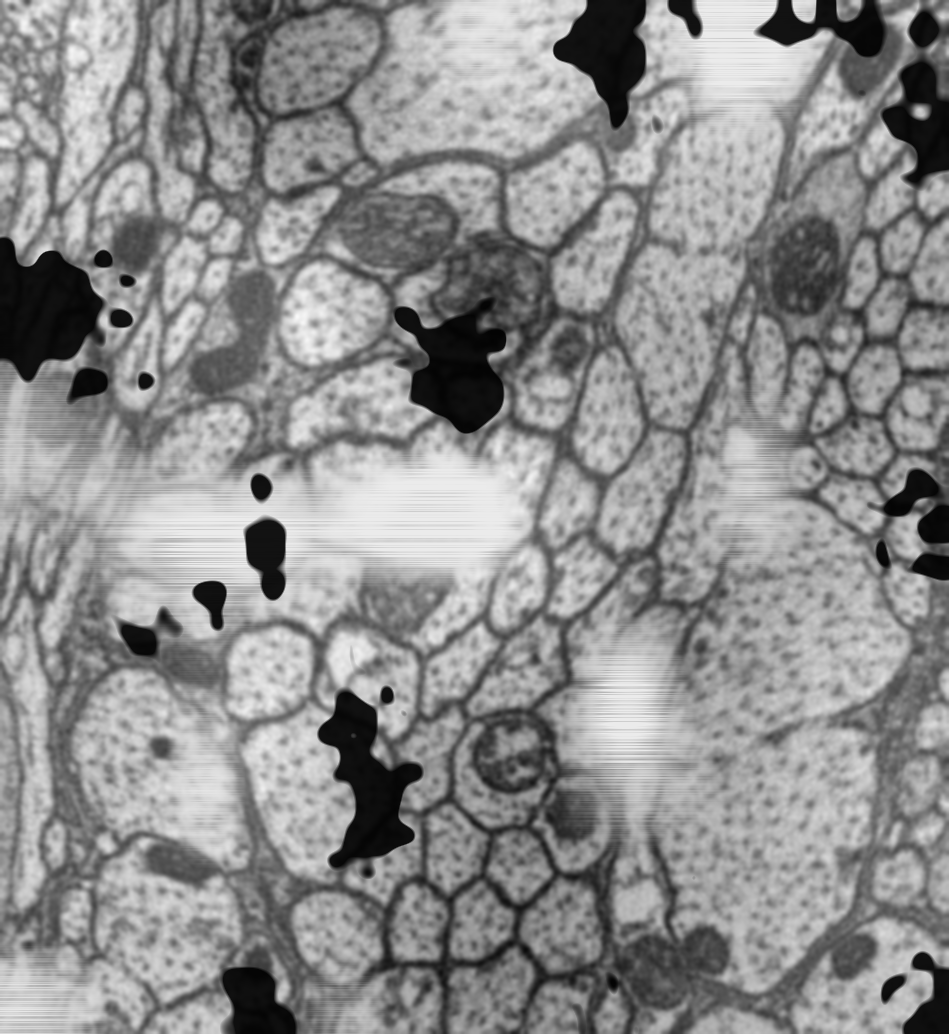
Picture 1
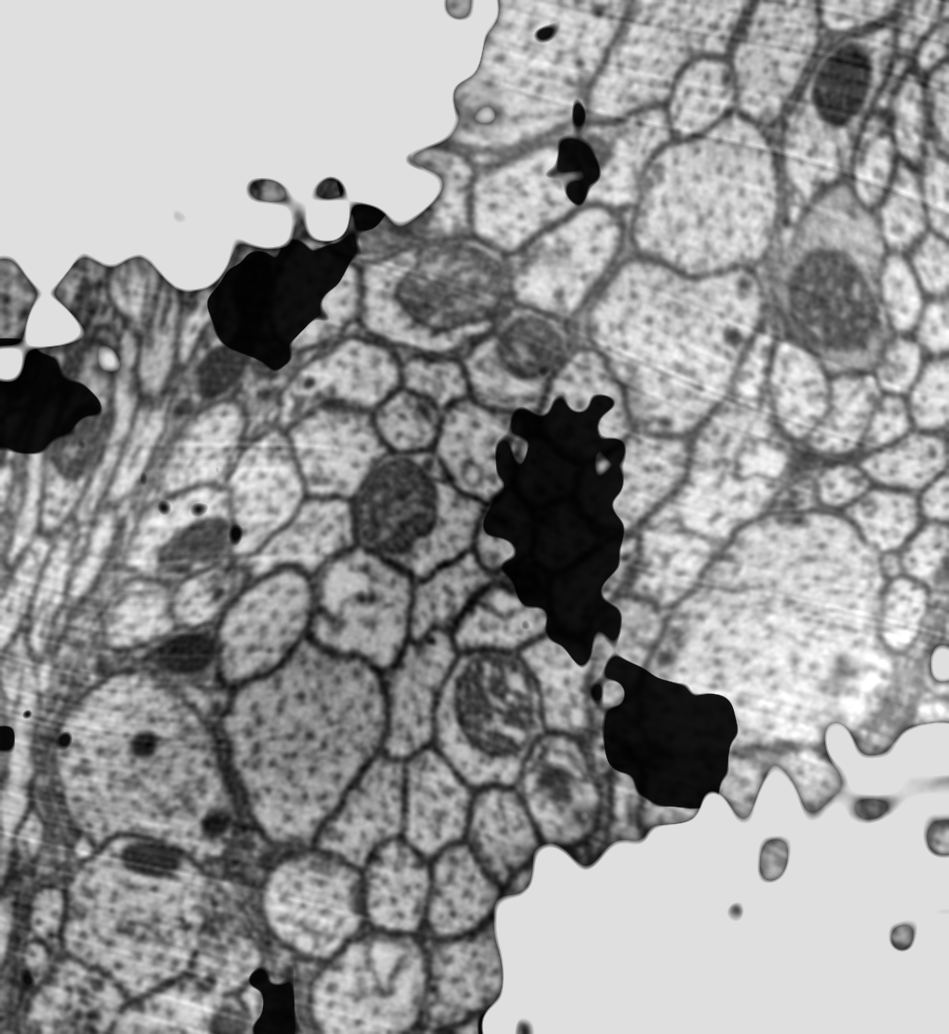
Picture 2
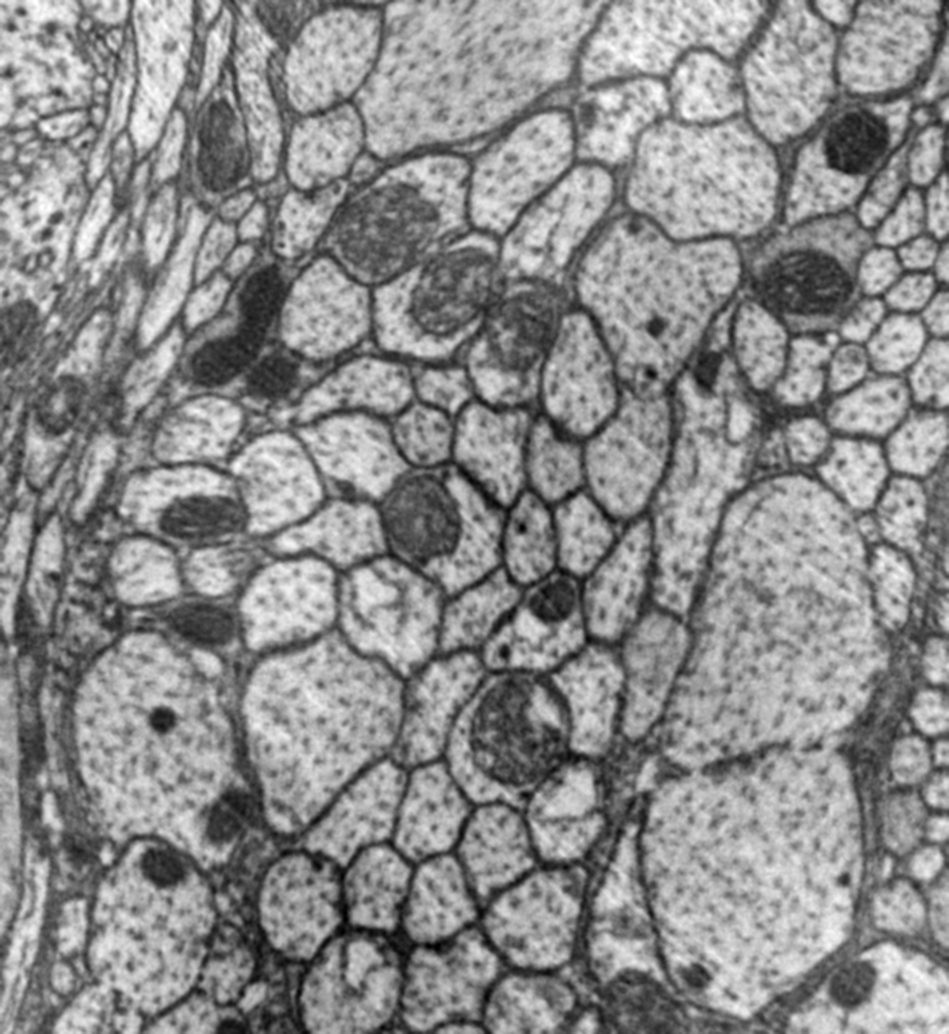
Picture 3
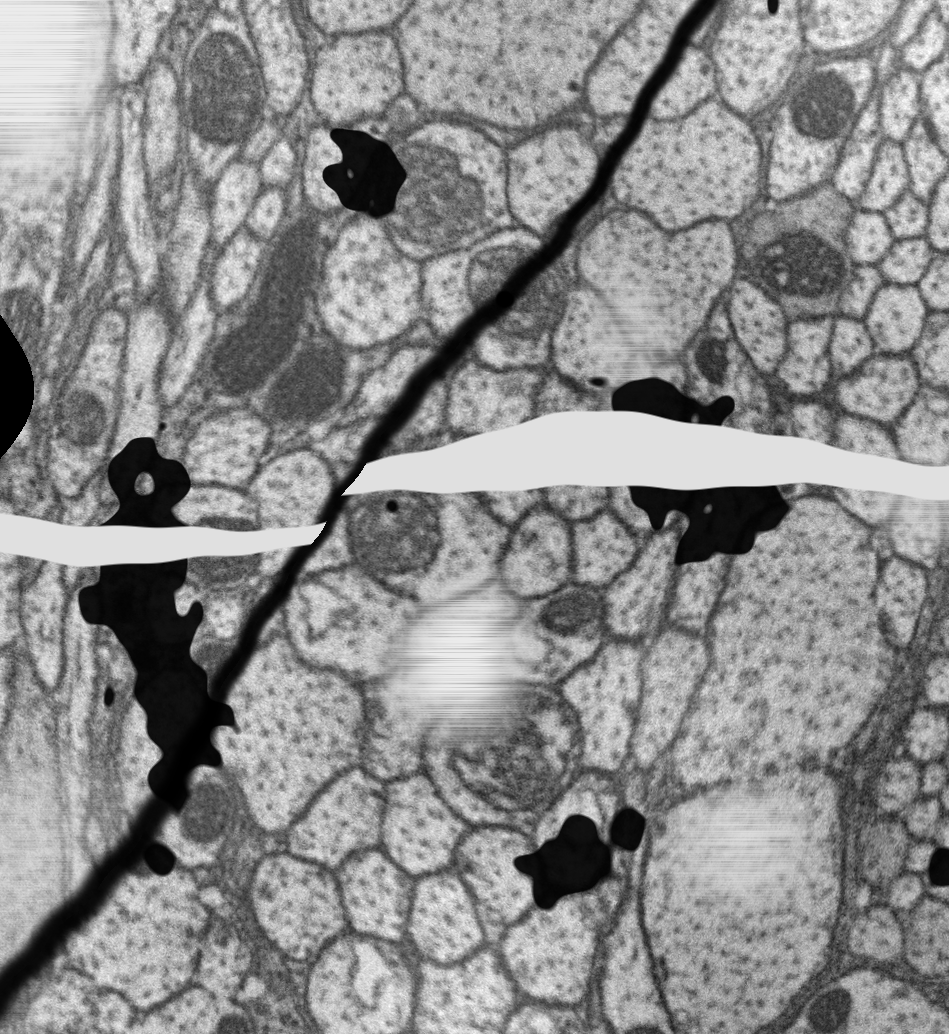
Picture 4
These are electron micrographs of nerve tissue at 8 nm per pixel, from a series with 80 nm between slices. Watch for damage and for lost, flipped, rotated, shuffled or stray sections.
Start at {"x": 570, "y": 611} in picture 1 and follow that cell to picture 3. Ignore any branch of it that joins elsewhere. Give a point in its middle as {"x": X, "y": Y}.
{"x": 582, "y": 535}

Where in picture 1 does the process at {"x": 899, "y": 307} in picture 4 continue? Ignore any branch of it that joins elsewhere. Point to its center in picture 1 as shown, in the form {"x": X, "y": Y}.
{"x": 877, "y": 372}

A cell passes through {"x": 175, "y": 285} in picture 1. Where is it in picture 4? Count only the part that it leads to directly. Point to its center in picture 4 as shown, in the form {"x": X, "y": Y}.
{"x": 239, "y": 185}

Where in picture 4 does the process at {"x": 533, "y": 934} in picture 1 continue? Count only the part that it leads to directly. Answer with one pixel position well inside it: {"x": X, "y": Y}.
{"x": 548, "y": 961}

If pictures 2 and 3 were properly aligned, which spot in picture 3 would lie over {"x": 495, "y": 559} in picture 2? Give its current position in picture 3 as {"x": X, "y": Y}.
{"x": 524, "y": 582}

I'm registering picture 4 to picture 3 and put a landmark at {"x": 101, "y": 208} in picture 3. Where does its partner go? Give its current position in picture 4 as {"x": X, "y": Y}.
{"x": 90, "y": 174}

